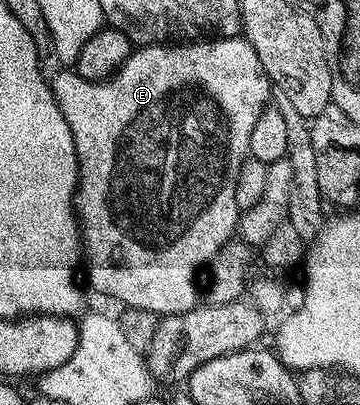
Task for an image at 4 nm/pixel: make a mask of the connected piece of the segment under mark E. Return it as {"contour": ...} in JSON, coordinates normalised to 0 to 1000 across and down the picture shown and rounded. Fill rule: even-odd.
{"contour":[[[672,91],[617,94],[606,104],[592,99],[556,99],[528,109],[444,109],[439,114],[408,114],[378,121],[353,143],[353,153],[336,170],[292,202],[250,202],[228,193],[206,170],[175,168],[161,183],[136,195],[142,205],[142,225],[158,247],[158,267],[169,267],[169,286],[181,286],[181,296],[192,306],[192,326],[203,336],[203,356],[214,365],[214,395],[219,398],[219,474],[214,481],[214,536],[225,560],[225,595],[231,602],[231,622],[236,630],[236,686],[253,694],[253,706],[275,726],[289,726],[297,736],[322,736],[331,746],[344,746],[342,756],[367,765],[400,765],[403,770],[425,770],[444,780],[469,775],[511,775],[542,763],[558,736],[558,706],[542,699],[542,684],[553,677],[561,657],[583,659],[625,610],[656,585],[669,521],[658,504],[658,440],[669,435],[669,405],[694,383],[692,336],[703,336],[703,316],[714,316],[714,296],[731,284],[733,272],[744,269],[747,254],[756,249],[756,207],[742,195],[742,180],[725,168],[725,148],[714,148],[714,128],[703,128],[703,119]],[[564,183],[589,183],[597,193],[631,193],[631,262],[619,252],[597,252],[583,262],[581,254],[564,252]]]}

